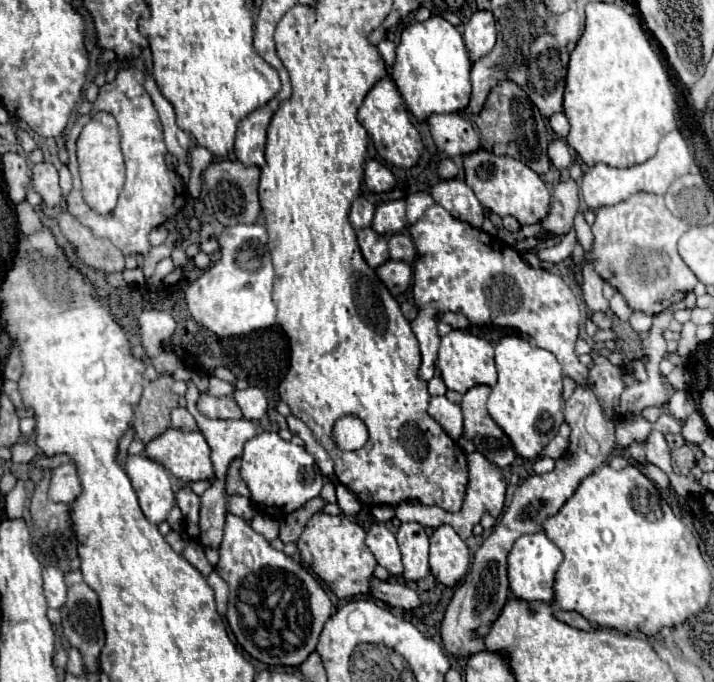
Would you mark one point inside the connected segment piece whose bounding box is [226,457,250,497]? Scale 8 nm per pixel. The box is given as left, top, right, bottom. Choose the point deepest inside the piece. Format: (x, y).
(234, 484)

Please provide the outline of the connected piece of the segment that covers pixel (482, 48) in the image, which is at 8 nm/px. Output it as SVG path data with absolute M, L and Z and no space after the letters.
M476 11L470 17L470 21L464 25L464 43L472 61L492 51L496 43L496 23L492 11Z

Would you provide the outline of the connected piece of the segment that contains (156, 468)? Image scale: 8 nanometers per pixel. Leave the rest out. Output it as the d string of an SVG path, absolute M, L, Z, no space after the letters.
M128 455L124 471L138 495L142 513L152 525L166 521L174 507L174 493L168 471L146 455Z

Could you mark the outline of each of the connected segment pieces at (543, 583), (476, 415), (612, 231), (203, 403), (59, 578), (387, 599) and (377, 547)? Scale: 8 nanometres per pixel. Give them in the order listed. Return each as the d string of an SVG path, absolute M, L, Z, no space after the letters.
M534 533L534 535L522 535L510 555L508 555L508 581L510 581L510 591L514 597L524 599L524 601L544 601L544 603L554 603L554 577L558 567L562 565L564 555L562 551L544 535L544 533Z
M476 385L464 393L464 399L460 403L464 413L464 437L476 445L476 451L504 469L516 459L516 453L504 431L492 421L486 411L488 393L488 385Z
M636 193L618 205L600 207L596 211L592 225L594 243L584 253L582 265L592 263L596 273L624 295L632 311L654 317L682 301L698 283L676 249L684 231L688 231L688 223L674 217L662 197Z
M202 393L198 399L198 409L210 419L242 419L240 407L236 405L232 397L216 399L216 397Z
M44 567L42 579L44 579L44 597L46 597L48 607L60 609L68 599L64 573L58 567Z
M378 579L372 581L372 591L370 595L374 599L380 599L392 607L402 607L402 609L416 609L422 605L422 599L418 597L416 591L412 591L406 585L400 583L382 583Z
M382 523L372 525L366 533L366 545L374 553L378 565L386 567L392 575L400 575L404 571L396 537L394 537L394 533L388 531L386 525L382 525Z

